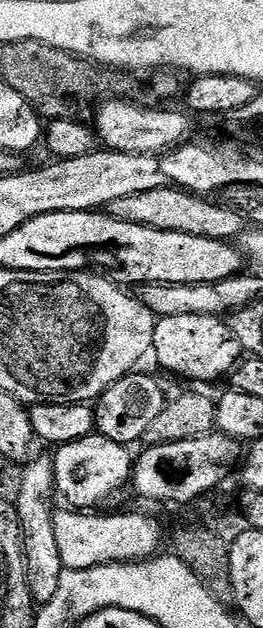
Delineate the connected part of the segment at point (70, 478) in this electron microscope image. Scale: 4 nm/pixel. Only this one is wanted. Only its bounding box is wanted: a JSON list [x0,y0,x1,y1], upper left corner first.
[53,434,133,511]

